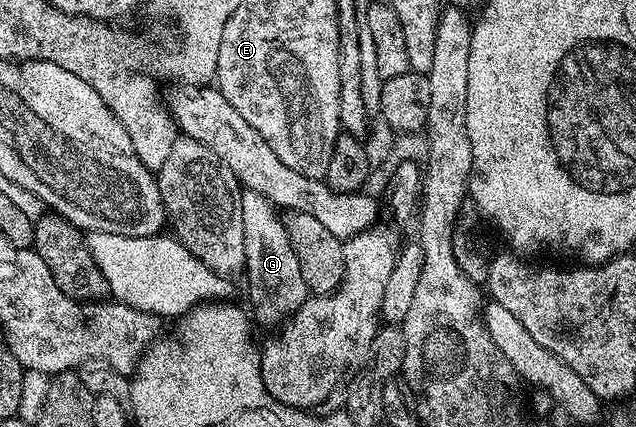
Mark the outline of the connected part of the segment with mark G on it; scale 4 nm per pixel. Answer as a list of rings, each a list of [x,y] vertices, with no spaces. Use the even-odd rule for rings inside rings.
[[[256,190],[243,191],[242,213],[246,254],[244,277],[250,283],[250,300],[254,303],[252,316],[259,325],[278,326],[289,320],[296,310],[300,310],[308,298],[306,283],[300,274],[300,258],[296,258],[285,219],[276,211],[274,203],[264,198],[264,194],[256,194]]]

